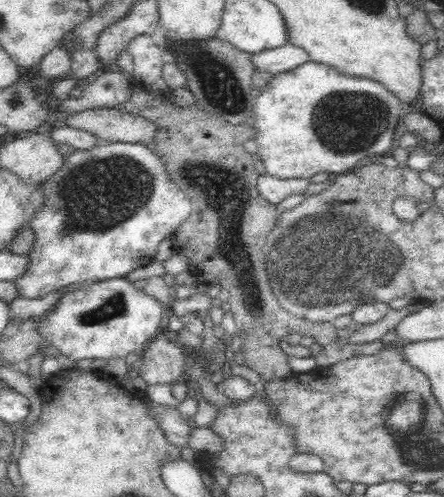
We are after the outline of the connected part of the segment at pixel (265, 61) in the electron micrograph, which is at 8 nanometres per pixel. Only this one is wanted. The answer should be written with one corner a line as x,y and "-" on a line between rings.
289,42
274,49
265,49
263,52
252,54
250,59
257,71
270,72
273,75
309,61
305,50

